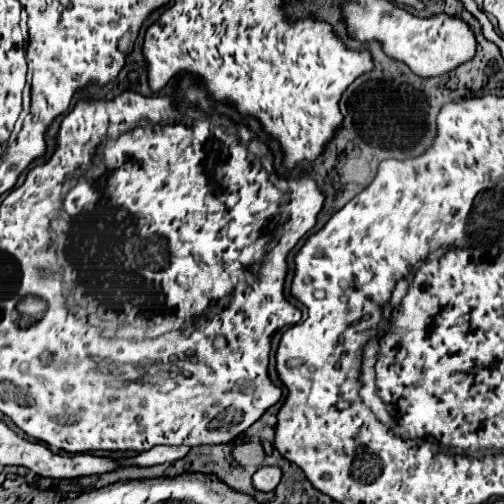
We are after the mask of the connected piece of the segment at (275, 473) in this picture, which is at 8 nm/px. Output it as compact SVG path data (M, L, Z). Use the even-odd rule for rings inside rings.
M262 467L254 473L252 477L252 485L256 491L262 491L262 493L270 493L276 489L276 485L280 483L280 469L278 467Z

